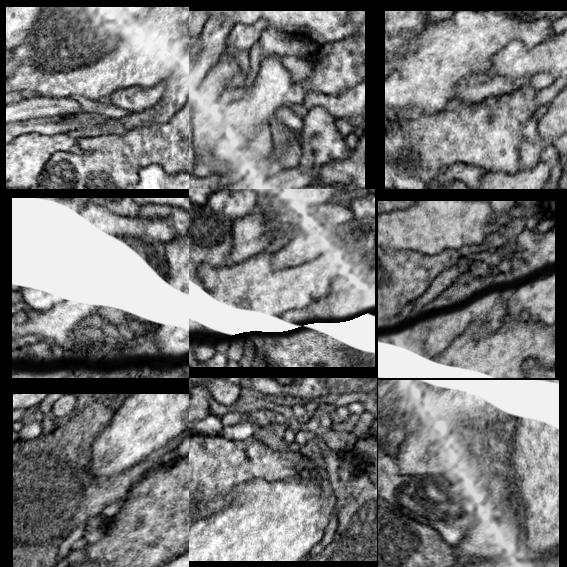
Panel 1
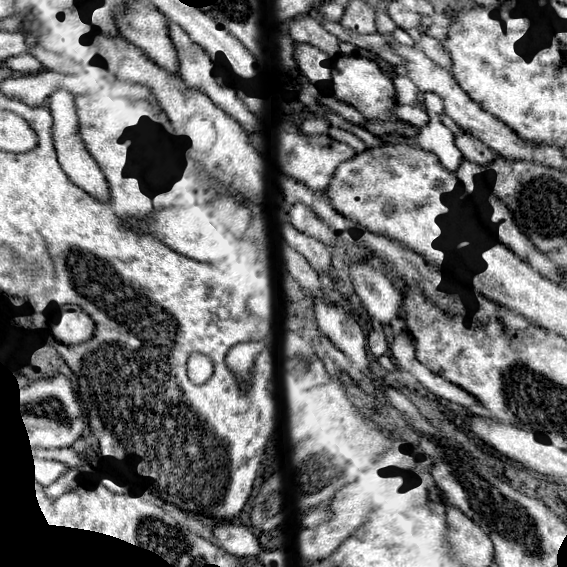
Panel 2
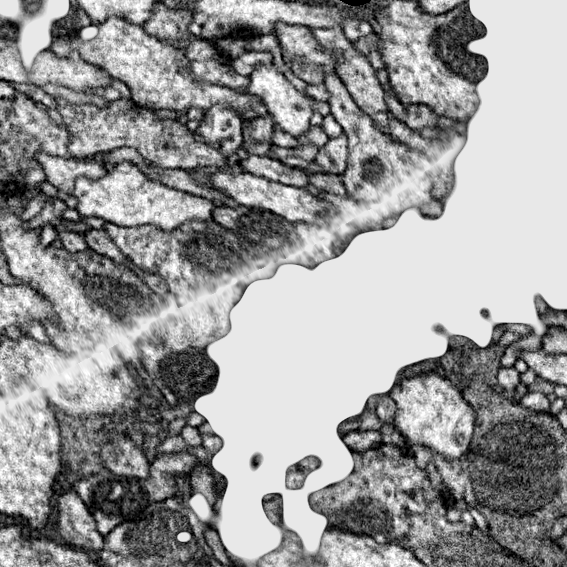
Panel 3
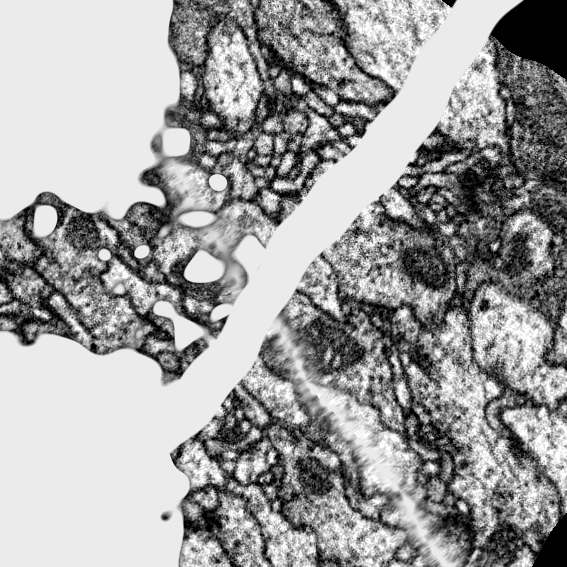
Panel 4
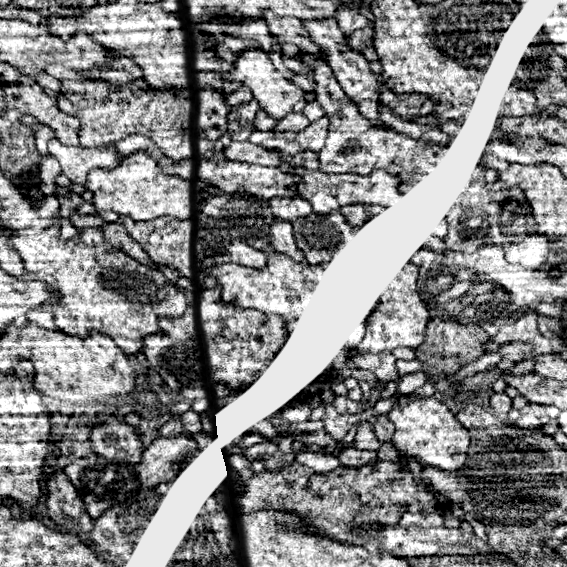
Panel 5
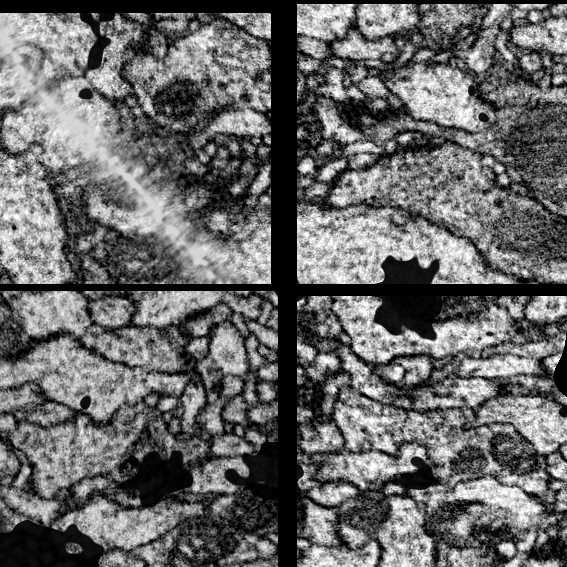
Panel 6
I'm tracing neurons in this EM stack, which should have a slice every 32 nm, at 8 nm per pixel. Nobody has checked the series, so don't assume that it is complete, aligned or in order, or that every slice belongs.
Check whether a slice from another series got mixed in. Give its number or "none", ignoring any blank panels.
2

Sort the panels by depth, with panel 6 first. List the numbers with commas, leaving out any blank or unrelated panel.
6, 4, 1, 5, 3

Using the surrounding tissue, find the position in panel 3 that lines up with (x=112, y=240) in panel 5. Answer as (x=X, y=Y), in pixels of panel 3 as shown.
(x=95, y=246)

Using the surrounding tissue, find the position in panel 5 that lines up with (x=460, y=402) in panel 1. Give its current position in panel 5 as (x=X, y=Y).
(x=93, y=379)

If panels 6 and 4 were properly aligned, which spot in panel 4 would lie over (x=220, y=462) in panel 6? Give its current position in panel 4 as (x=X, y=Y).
(x=273, y=410)

